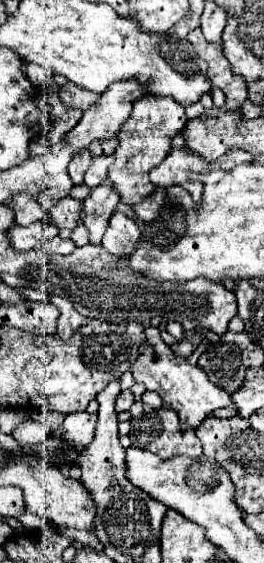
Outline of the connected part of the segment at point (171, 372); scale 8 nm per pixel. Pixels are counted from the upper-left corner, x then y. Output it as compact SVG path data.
M146 328L148 342L142 346L138 360L132 364L132 374L136 382L142 382L146 390L152 390L160 394L160 398L168 404L168 408L176 410L180 416L180 428L182 432L190 428L198 428L214 410L232 406L232 396L224 390L218 390L208 378L206 372L202 372L198 366L190 366L186 358L178 358L170 346L160 338L158 328Z

